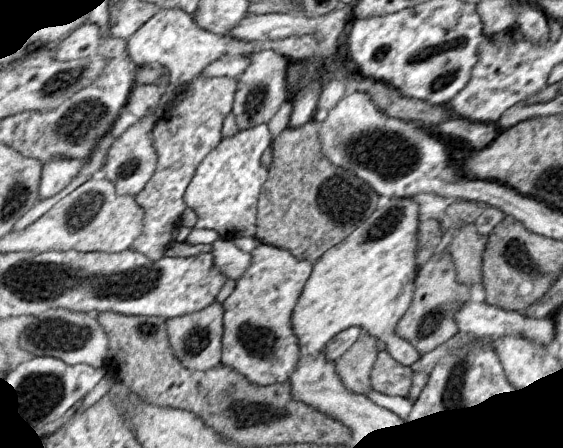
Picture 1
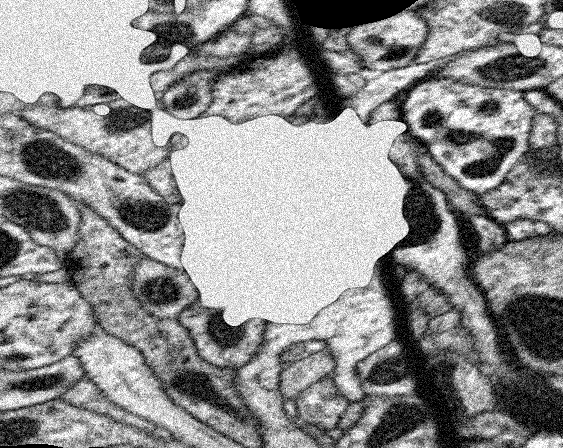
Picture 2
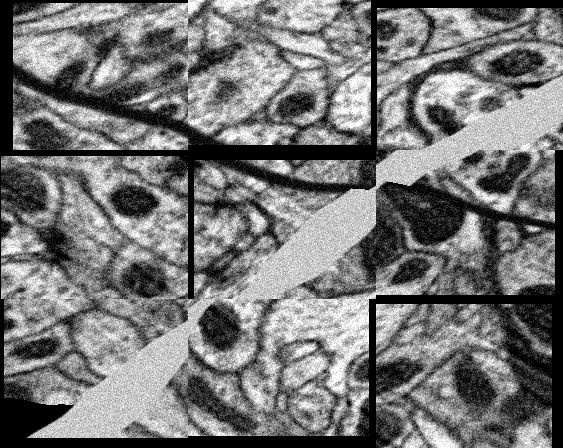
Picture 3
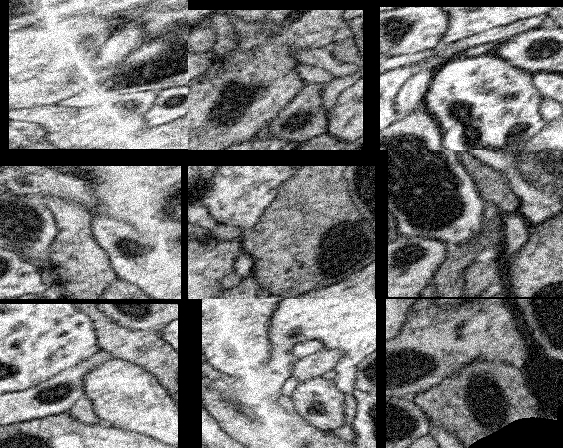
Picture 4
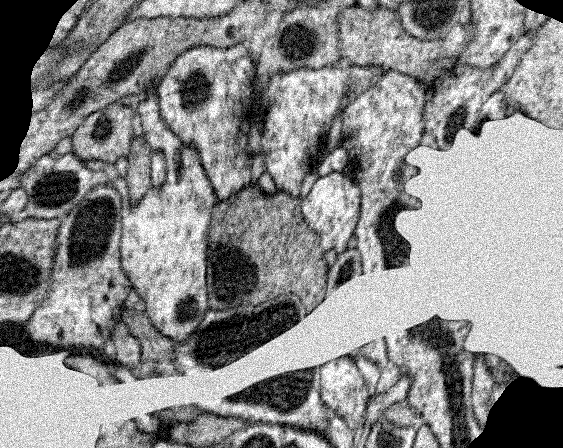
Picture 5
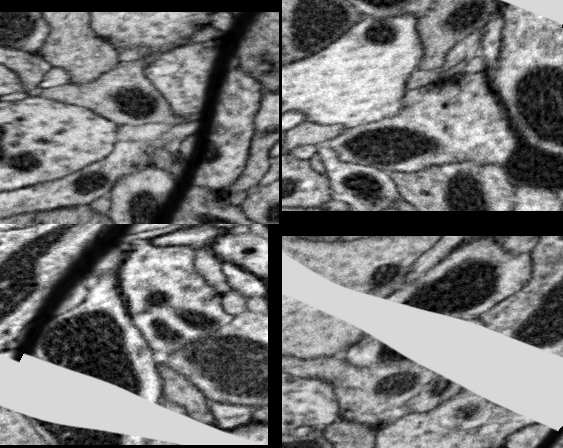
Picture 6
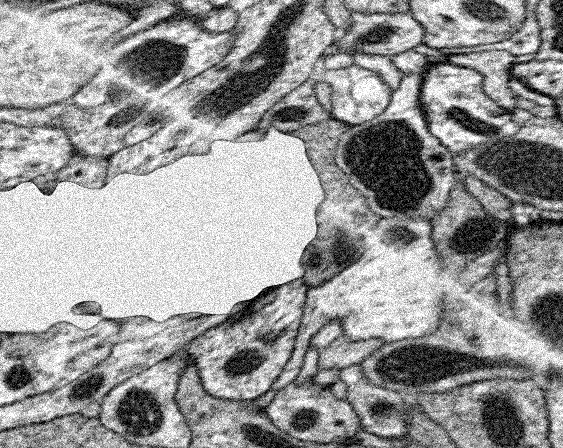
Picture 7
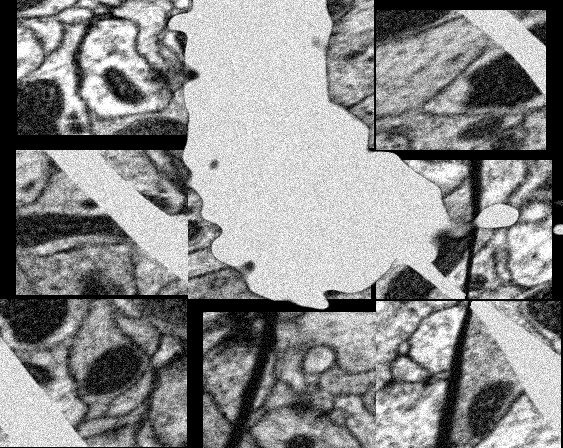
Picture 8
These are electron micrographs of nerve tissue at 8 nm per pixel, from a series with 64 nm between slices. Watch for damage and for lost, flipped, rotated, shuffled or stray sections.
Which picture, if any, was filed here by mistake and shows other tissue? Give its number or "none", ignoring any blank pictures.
none

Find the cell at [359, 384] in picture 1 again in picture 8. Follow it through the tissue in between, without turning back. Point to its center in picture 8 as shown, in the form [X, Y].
[337, 382]

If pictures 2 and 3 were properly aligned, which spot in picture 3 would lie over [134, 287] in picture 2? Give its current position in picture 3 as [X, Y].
[124, 276]

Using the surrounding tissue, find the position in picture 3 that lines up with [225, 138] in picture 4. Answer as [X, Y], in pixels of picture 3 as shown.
[218, 127]

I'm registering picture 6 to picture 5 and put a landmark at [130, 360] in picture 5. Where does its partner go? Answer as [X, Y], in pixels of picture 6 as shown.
[466, 46]

